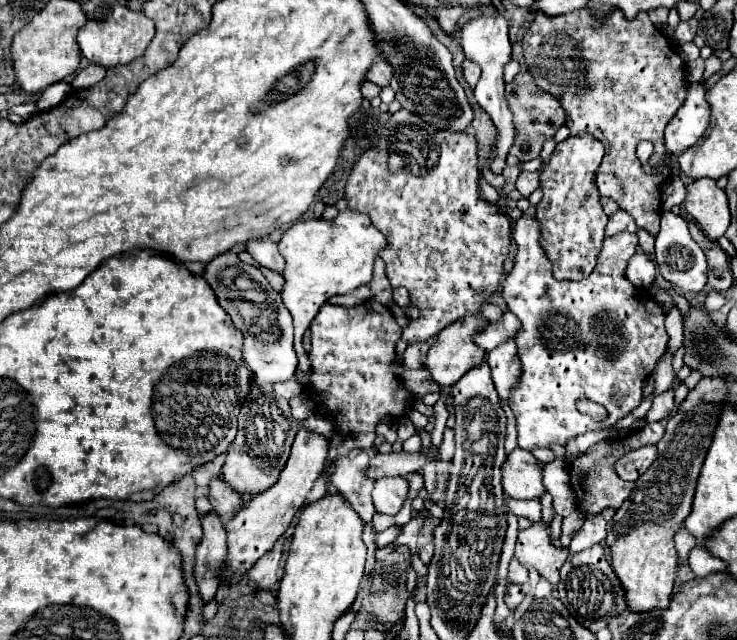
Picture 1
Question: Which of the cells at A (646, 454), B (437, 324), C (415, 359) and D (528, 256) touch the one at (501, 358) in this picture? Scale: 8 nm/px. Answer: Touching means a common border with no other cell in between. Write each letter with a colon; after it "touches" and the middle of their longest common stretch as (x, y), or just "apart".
A: apart
B: apart
C: apart
D: touches (519, 368)

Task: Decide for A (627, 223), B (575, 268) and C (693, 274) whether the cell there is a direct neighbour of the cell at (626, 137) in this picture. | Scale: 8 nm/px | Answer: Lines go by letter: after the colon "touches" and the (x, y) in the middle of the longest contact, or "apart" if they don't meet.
A: touches (631, 216)
B: touches (601, 159)
C: touches (659, 223)

